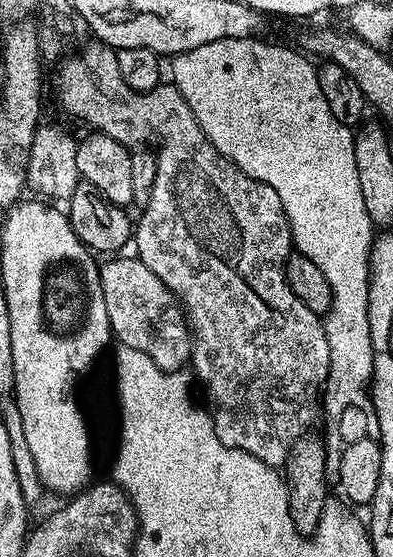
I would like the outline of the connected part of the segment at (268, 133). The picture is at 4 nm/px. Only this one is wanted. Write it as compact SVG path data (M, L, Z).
M252 36L243 39L221 39L211 44L203 44L192 51L174 55L170 59L171 70L179 78L207 78L207 118L205 114L205 129L207 138L217 148L222 158L228 158L236 168L245 172L250 178L256 178L258 182L269 184L277 196L281 196L281 204L285 208L285 216L291 225L291 240L294 249L313 261L321 268L332 288L331 309L327 311L322 319L325 328L325 340L329 340L329 376L323 386L325 402L332 406L335 412L345 408L361 408L365 411L372 409L369 387L371 384L371 373L373 372L373 340L369 332L369 284L371 283L371 248L373 245L373 225L366 211L364 197L361 196L360 181L357 178L357 165L354 160L355 134L350 129L342 126L329 112L329 104L325 104L325 96L321 96L321 84L319 83L319 72L316 63L306 53L298 49L290 50L287 46L270 46L267 42L258 42L258 37Z

